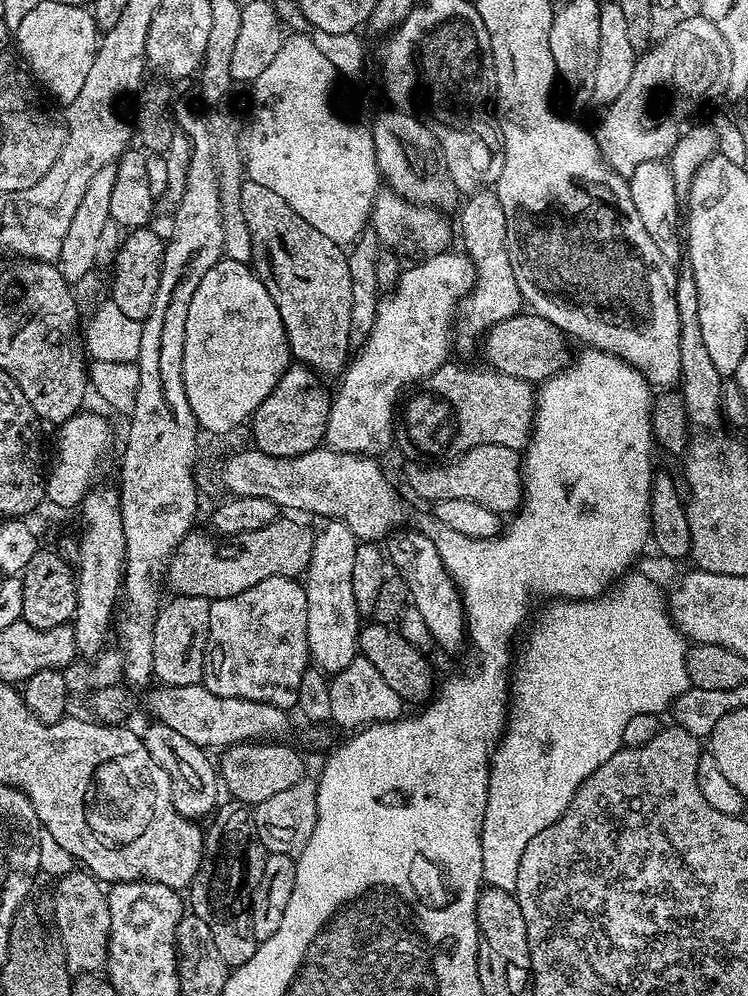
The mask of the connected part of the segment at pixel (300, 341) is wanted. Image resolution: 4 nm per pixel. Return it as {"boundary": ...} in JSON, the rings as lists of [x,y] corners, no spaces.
{"boundary":[[[245,179],[242,186],[242,214],[246,217],[246,226],[250,226],[251,267],[266,286],[270,298],[274,298],[274,306],[278,306],[278,314],[286,330],[291,359],[304,364],[321,377],[339,377],[350,360],[348,343],[353,343],[354,340],[350,334],[352,295],[348,252],[341,245],[326,238],[326,234],[314,230],[314,226],[310,226],[306,218],[294,214],[286,198],[278,198],[274,190],[258,186],[258,182],[250,179]]]}

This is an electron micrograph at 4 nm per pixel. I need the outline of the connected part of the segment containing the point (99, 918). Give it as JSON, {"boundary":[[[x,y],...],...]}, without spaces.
{"boundary":[[[68,872],[55,881],[56,928],[68,969],[74,974],[99,973],[108,963],[110,902],[105,885],[91,872]]]}

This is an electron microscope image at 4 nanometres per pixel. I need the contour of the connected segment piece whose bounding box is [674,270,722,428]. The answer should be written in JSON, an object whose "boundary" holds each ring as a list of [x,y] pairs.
{"boundary":[[[684,270],[677,275],[674,302],[678,306],[680,323],[680,379],[688,423],[712,428],[722,420],[722,377],[706,351],[706,342],[702,342],[702,326],[698,322],[698,282],[694,282],[691,271]]]}

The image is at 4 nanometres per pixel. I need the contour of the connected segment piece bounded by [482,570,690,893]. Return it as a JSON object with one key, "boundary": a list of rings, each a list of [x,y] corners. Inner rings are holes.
{"boundary":[[[638,570],[629,571],[621,576],[603,595],[597,596],[593,600],[560,598],[552,602],[552,605],[541,614],[540,621],[533,626],[532,633],[529,634],[528,641],[524,644],[524,653],[517,660],[515,657],[514,667],[510,672],[510,711],[506,727],[503,736],[490,753],[488,797],[482,822],[482,880],[487,887],[515,893],[518,882],[518,862],[522,862],[522,850],[526,850],[526,842],[530,842],[532,833],[547,832],[554,822],[558,822],[560,815],[570,806],[581,782],[590,774],[594,774],[594,770],[598,770],[598,766],[602,766],[602,762],[606,762],[606,758],[610,758],[620,751],[625,743],[624,731],[627,730],[628,723],[635,716],[648,716],[651,712],[666,707],[667,704],[669,707],[690,687],[684,657],[688,650],[689,645],[686,643],[684,633],[677,628],[672,617],[668,615],[666,596],[661,585],[650,582],[650,578],[646,578]],[[648,688],[656,688],[656,700],[652,700]]]}

